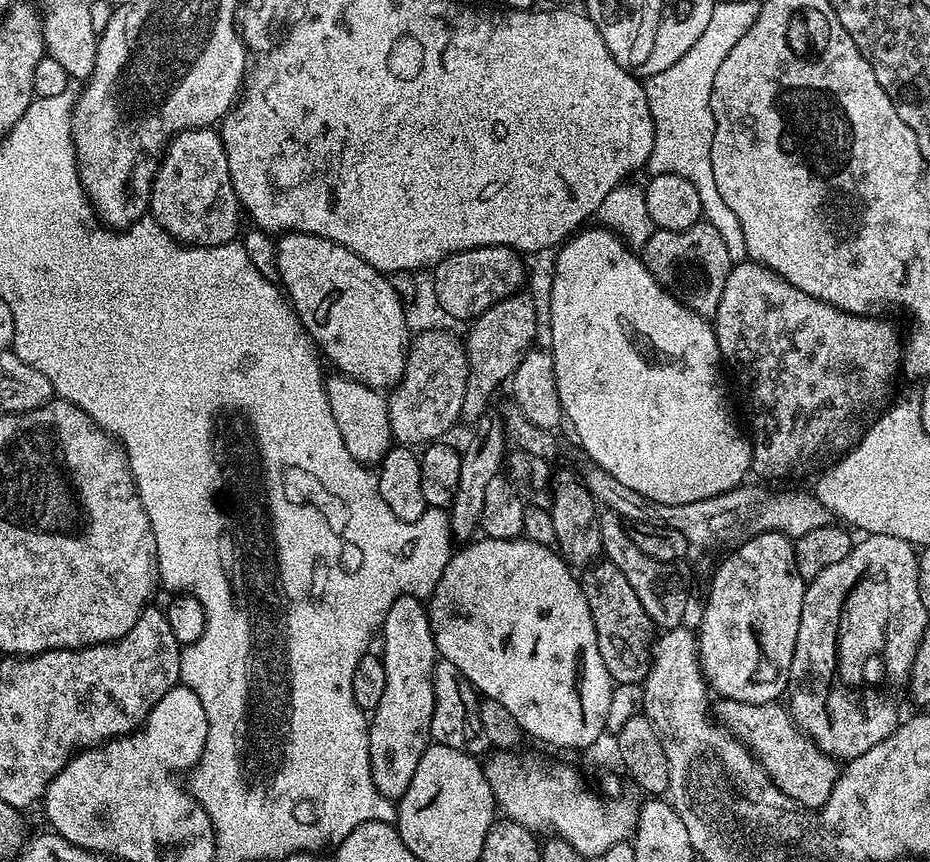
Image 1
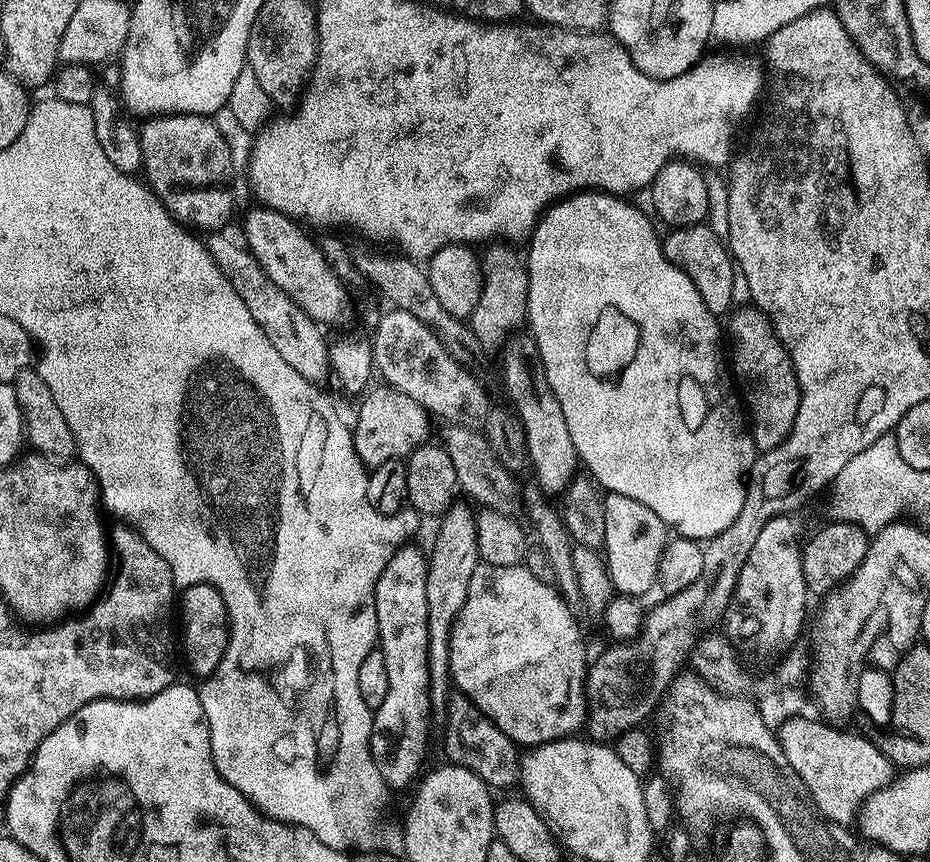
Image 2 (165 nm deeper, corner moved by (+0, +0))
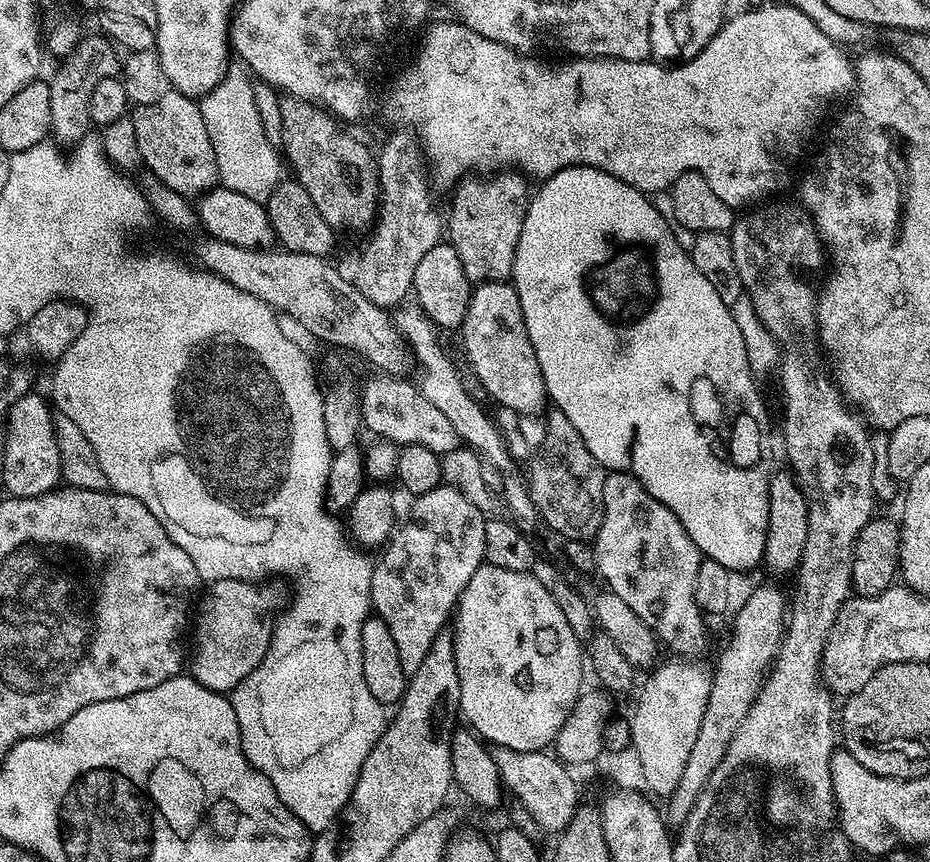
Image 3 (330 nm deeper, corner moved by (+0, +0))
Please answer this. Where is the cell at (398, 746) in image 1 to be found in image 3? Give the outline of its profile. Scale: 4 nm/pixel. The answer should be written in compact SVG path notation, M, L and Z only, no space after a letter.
M441 486L415 497L411 503L412 524L395 529L372 570L375 615L390 626L402 670L409 674L422 666L434 638L445 631L444 623L449 623L474 570L485 563L486 540L486 517L458 489Z

